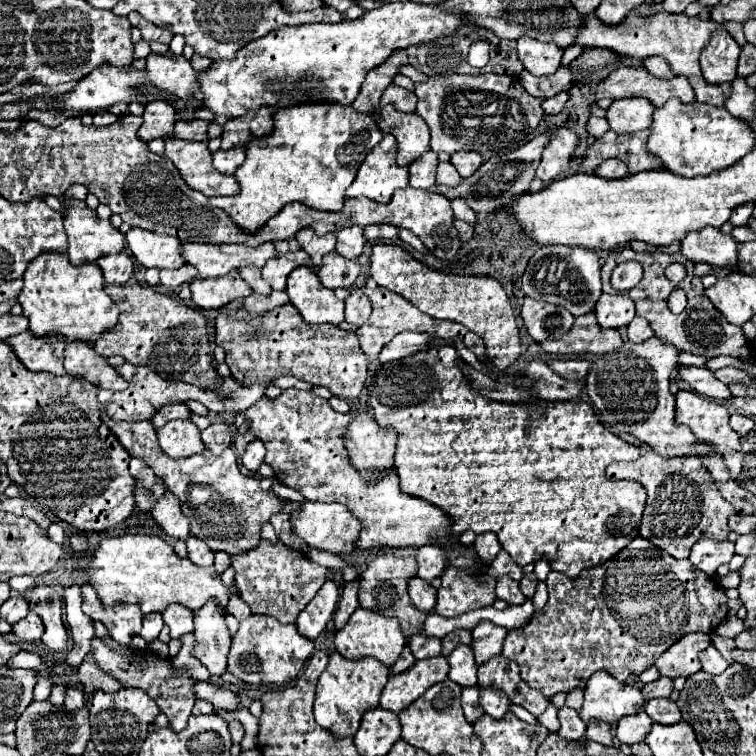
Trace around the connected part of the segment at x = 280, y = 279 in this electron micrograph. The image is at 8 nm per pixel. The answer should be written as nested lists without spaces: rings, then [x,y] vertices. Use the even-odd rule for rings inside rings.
[[[303,249],[295,251],[295,253],[285,253],[285,255],[279,255],[271,261],[267,261],[267,265],[261,269],[261,277],[271,285],[271,289],[275,291],[283,291],[285,289],[285,281],[289,277],[289,273],[297,267],[309,267],[309,269],[315,269],[311,265],[311,259],[307,257],[307,253]]]

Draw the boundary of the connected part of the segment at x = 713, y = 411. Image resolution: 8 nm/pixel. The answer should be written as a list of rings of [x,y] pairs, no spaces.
[[[679,391],[675,395],[677,411],[675,423],[691,427],[691,431],[715,447],[739,449],[739,435],[729,427],[729,409],[713,399],[707,399],[693,391]]]

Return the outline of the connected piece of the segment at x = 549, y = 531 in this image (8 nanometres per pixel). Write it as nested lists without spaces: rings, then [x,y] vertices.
[[[443,345],[443,347],[433,347],[427,353],[415,353],[403,361],[393,361],[393,363],[385,363],[381,365],[369,379],[369,407],[375,413],[375,421],[379,423],[379,427],[393,427],[399,433],[399,441],[397,441],[397,453],[395,453],[395,471],[401,479],[401,491],[411,495],[411,497],[419,497],[419,499],[427,499],[427,503],[443,509],[451,519],[451,533],[453,535],[461,535],[463,531],[471,529],[475,533],[487,533],[493,531],[503,549],[515,559],[517,565],[525,567],[527,563],[535,563],[539,559],[547,559],[553,571],[561,571],[567,577],[575,579],[583,569],[589,567],[597,567],[603,561],[609,561],[611,557],[615,557],[621,549],[625,549],[639,533],[639,521],[643,515],[643,507],[645,507],[645,489],[639,483],[633,481],[609,481],[605,477],[605,469],[611,461],[631,461],[637,459],[641,455],[639,447],[625,443],[623,439],[619,439],[617,435],[613,435],[611,431],[607,431],[595,417],[593,407],[585,401],[563,401],[563,403],[529,403],[529,405],[509,405],[509,403],[497,403],[497,401],[487,401],[485,397],[481,397],[479,393],[475,393],[467,379],[463,377],[461,369],[459,369],[459,361],[457,361],[457,351],[451,345]]]

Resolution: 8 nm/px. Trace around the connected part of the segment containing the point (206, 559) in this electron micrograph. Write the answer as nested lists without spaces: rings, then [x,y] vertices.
[[[189,537],[189,539],[187,539],[187,551],[189,551],[187,557],[189,557],[191,563],[195,563],[195,565],[209,567],[209,565],[213,565],[213,561],[215,561],[213,551],[207,547],[205,541],[201,541],[201,539],[197,539],[197,537]]]

